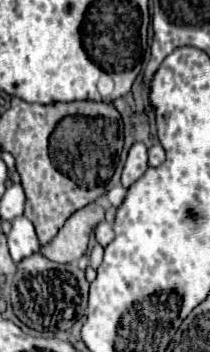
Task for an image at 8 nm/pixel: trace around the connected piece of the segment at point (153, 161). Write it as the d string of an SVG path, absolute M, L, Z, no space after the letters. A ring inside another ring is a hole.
M153 144L149 148L149 166L159 166L165 160L165 150L161 144Z

